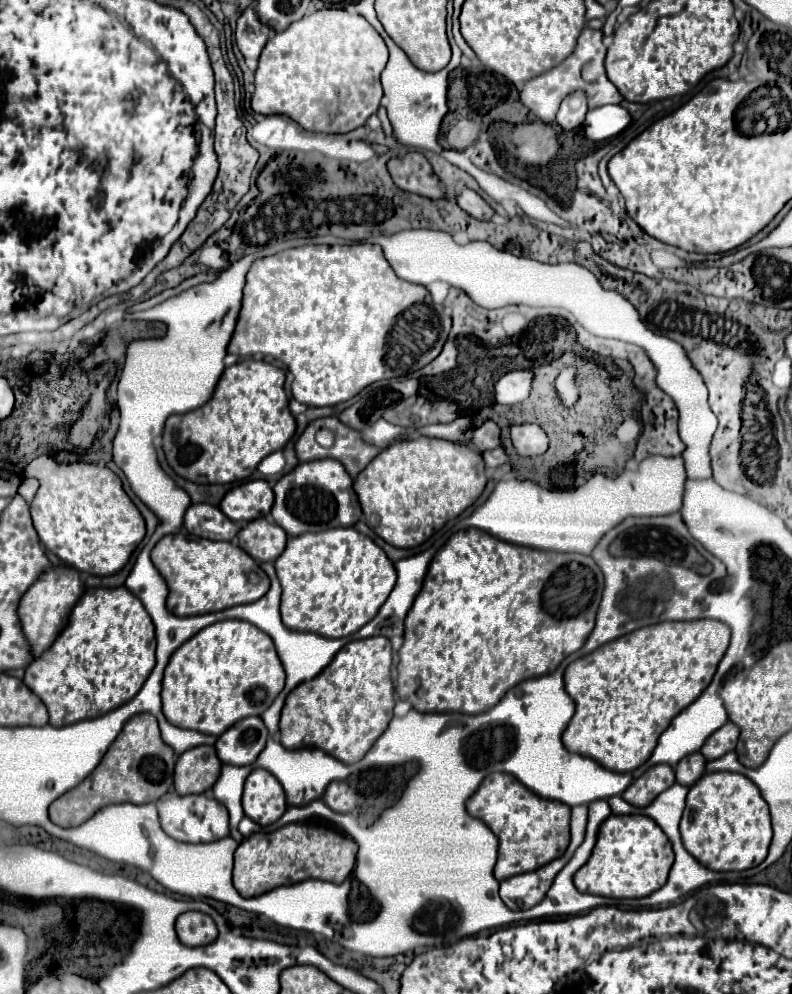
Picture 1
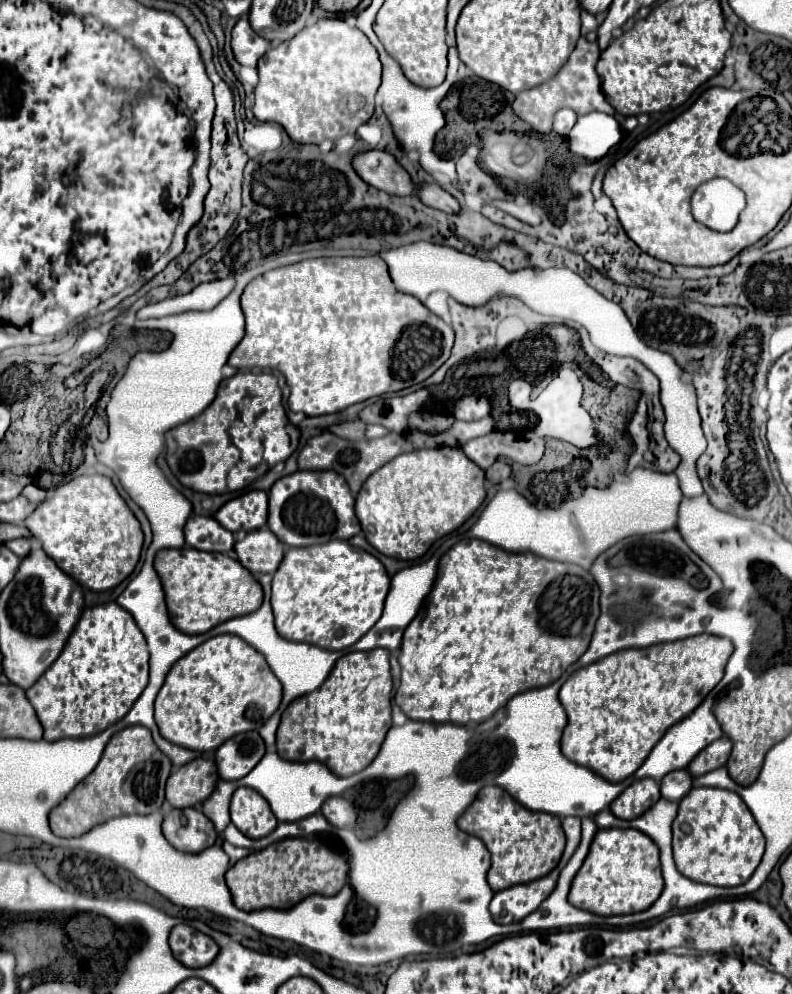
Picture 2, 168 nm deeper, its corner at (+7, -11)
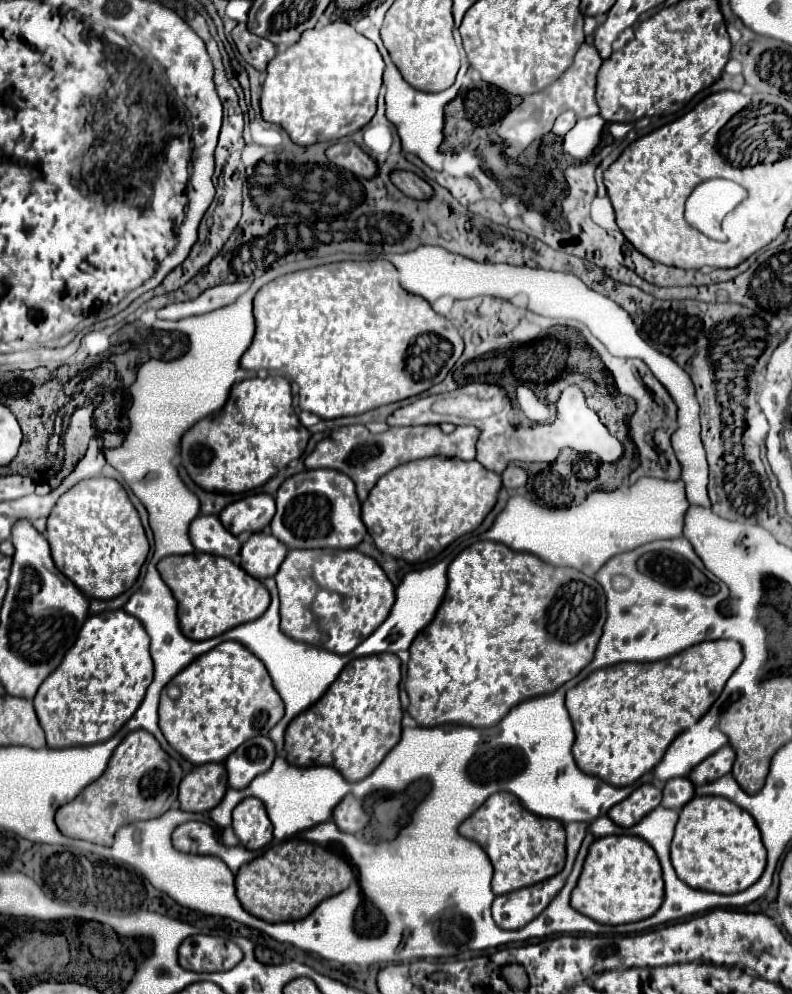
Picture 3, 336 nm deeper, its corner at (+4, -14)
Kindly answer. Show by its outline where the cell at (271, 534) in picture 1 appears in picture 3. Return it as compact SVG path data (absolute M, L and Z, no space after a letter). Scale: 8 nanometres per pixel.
M256 532L248 538L246 544L242 544L240 566L254 578L268 578L278 572L286 554L288 548L272 534Z

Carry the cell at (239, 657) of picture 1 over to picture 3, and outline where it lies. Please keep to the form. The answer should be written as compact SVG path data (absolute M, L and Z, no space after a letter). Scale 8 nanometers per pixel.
M222 642L210 652L198 656L192 664L188 664L182 672L178 672L172 680L180 688L180 696L176 700L170 700L166 690L160 698L160 730L168 744L188 762L192 764L206 764L206 762L224 762L232 750L236 750L242 742L248 738L254 738L256 734L268 736L268 732L278 724L278 720L284 716L284 702L280 694L276 692L272 678L262 664L260 658L256 658L246 646L240 642Z

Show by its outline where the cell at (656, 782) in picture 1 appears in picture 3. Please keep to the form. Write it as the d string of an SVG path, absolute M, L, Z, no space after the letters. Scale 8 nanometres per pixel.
M642 784L624 802L612 806L608 816L618 826L630 828L636 822L640 822L648 812L652 812L656 806L660 806L660 802L662 802L662 790L654 784Z

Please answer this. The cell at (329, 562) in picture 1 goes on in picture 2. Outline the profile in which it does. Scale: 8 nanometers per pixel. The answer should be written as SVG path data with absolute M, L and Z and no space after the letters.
M329 541L323 545L287 549L277 573L273 575L271 605L275 613L275 627L281 637L289 641L305 641L323 649L341 651L357 643L381 617L383 603L389 591L389 575L379 559L347 541Z

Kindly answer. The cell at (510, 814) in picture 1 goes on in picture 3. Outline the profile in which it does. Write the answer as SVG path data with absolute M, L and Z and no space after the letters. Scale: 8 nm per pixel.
M510 792L492 794L470 818L460 824L460 834L478 842L494 866L492 892L506 894L532 884L538 884L564 868L566 832L564 824L552 818L542 818L528 812L522 802Z

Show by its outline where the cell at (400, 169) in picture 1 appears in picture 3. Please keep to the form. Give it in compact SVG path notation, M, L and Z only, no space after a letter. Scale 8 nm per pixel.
M338 142L326 150L326 156L340 168L362 178L376 178L378 164L354 142Z

